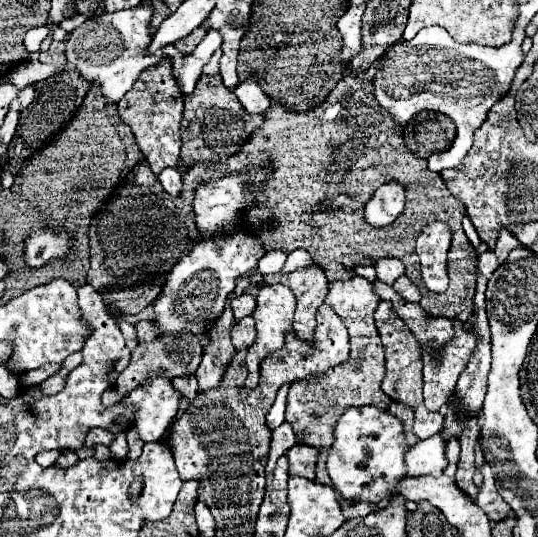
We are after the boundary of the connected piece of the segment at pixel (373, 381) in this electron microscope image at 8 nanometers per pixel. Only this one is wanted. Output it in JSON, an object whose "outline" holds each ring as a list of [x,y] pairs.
{"outline":[[[359,276],[349,280],[335,280],[329,284],[325,304],[331,306],[337,316],[341,316],[345,328],[349,330],[349,358],[343,364],[323,372],[321,376],[311,376],[307,380],[295,382],[289,388],[285,412],[285,420],[293,426],[297,442],[315,448],[331,446],[333,426],[347,406],[377,406],[385,410],[391,404],[391,398],[381,390],[381,380],[385,374],[385,352],[373,324],[373,312],[379,304],[377,294],[373,292],[373,284]]]}

